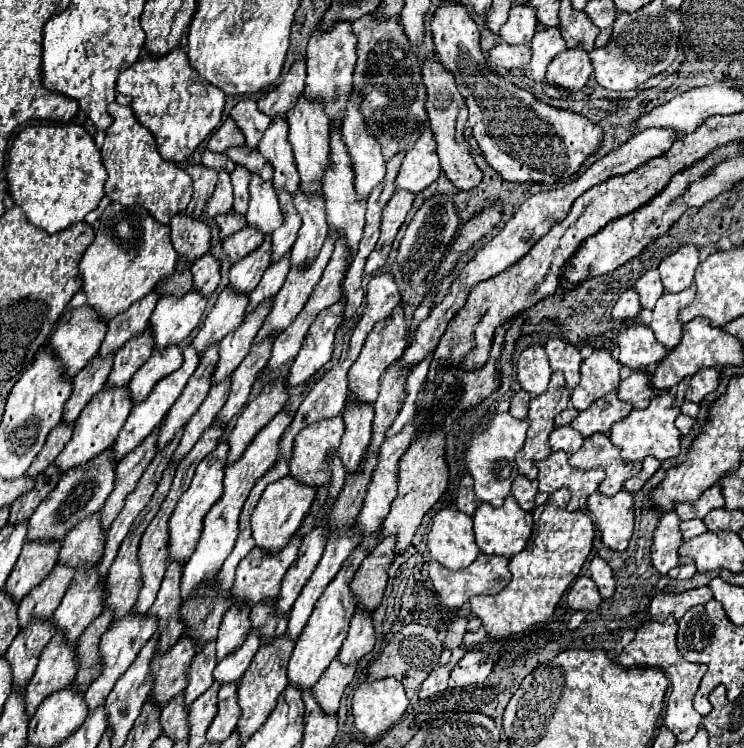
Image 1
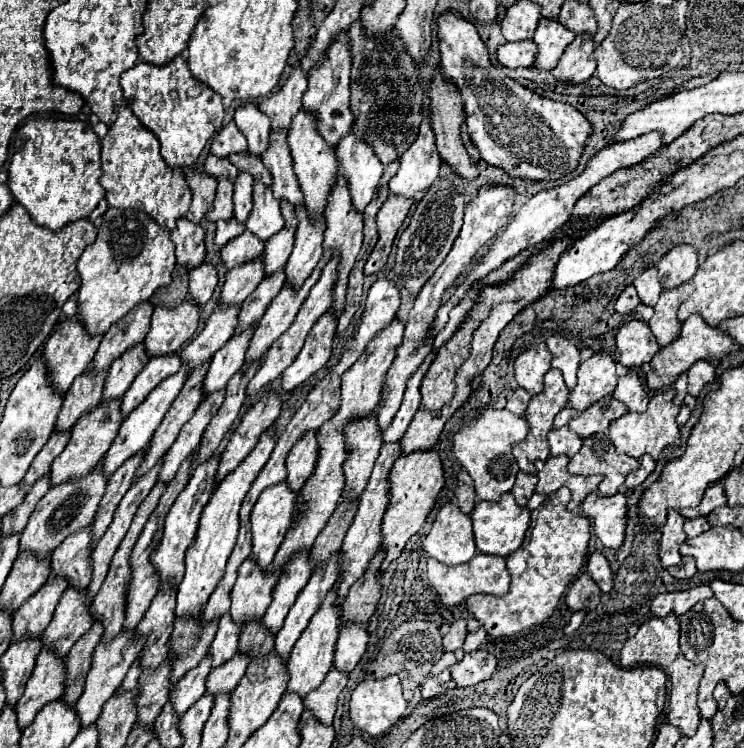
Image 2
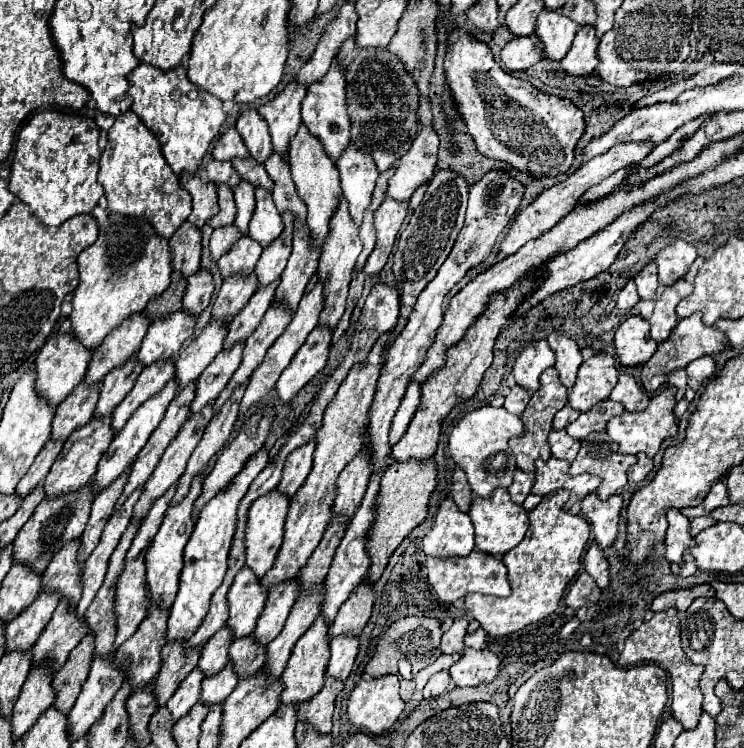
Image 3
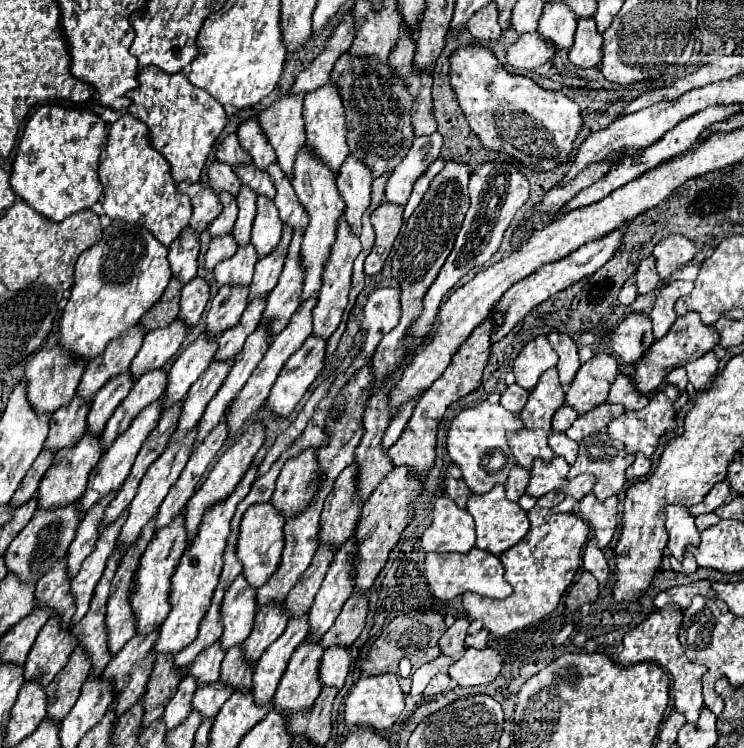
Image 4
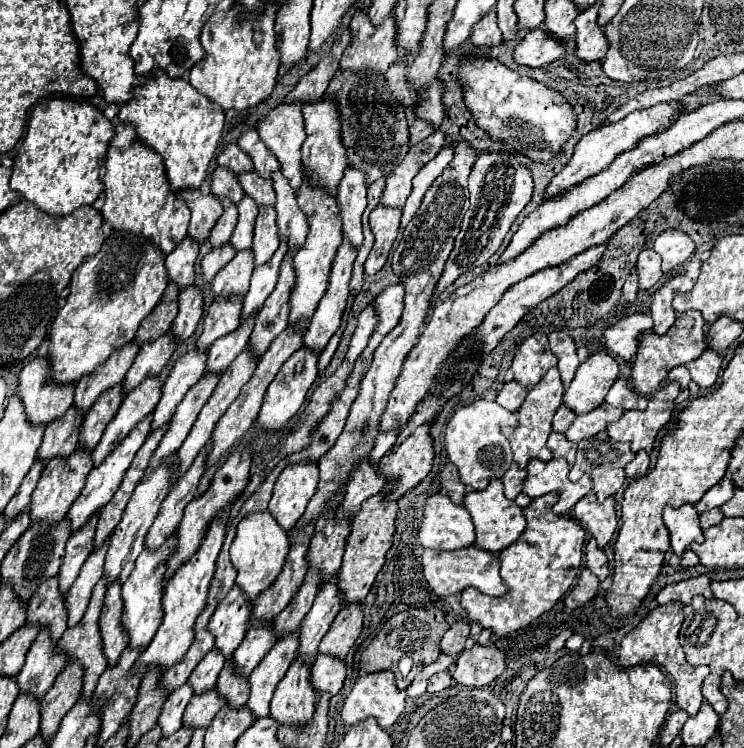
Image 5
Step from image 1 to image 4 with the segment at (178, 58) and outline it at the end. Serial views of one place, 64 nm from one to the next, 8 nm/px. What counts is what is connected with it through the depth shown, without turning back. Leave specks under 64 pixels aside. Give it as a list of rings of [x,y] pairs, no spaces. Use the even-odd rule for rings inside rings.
[[[144,66],[138,72],[138,88],[130,92],[132,104],[128,112],[144,122],[150,130],[154,148],[168,160],[176,184],[182,180],[200,180],[204,162],[226,126],[226,112],[222,104],[208,92],[192,86],[184,72],[166,74],[156,66]]]

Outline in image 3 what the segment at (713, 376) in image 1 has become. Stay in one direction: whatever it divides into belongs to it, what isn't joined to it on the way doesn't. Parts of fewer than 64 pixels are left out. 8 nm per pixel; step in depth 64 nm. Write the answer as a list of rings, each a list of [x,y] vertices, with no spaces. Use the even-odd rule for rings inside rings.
[[[702,356],[702,358],[696,358],[694,362],[690,362],[686,366],[686,372],[688,372],[688,386],[696,392],[700,390],[714,374],[716,370],[716,364],[714,364],[714,358],[712,356]]]

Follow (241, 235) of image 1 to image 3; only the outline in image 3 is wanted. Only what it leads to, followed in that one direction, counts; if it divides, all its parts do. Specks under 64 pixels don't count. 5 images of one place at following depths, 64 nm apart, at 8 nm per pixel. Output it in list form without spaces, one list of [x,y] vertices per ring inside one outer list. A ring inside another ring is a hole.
[[[242,236],[228,252],[226,256],[222,256],[218,260],[220,272],[224,278],[232,276],[232,274],[250,274],[252,268],[256,266],[256,260],[260,258],[264,248],[260,248],[260,244],[256,244],[256,240],[252,240],[250,236]]]

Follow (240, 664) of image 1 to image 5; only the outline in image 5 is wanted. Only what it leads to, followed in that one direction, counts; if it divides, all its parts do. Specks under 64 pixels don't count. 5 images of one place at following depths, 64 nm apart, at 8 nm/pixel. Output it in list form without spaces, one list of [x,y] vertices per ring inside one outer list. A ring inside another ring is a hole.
[[[212,688],[212,692],[204,692],[204,696],[192,696],[184,712],[184,724],[194,728],[208,728],[222,706],[224,698],[218,694],[216,688]]]

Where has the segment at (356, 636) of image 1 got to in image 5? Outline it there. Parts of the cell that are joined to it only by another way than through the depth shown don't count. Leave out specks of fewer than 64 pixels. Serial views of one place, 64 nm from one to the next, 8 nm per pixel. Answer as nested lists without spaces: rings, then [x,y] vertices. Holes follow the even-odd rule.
[[[318,654],[312,664],[312,684],[316,692],[338,694],[346,678],[346,662],[330,654]]]

